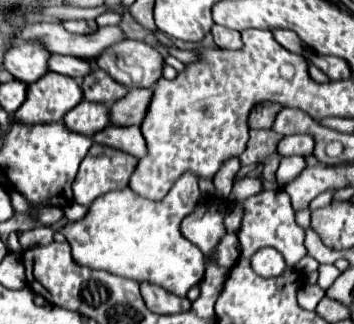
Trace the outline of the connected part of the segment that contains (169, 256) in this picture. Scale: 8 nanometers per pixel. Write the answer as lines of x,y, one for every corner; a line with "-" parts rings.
187,170
177,178
169,194
159,202
151,202
135,194
129,186
125,190
111,190
99,196
81,220
69,222
61,230
38,226
22,232
19,242
25,251
50,244
55,232
61,232
71,244
73,260
77,264
95,270
107,270
123,278
133,278
137,282
153,282
177,296
185,296
189,288
203,280
205,262
201,250
181,234
181,220
191,214
201,202
203,196
197,186
197,176

